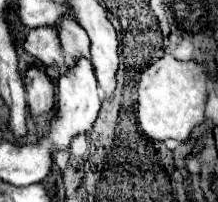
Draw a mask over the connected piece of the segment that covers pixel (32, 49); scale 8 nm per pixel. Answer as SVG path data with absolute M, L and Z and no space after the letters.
M52 27L30 29L22 41L22 51L32 55L42 65L64 65L62 53L58 49L58 37Z

